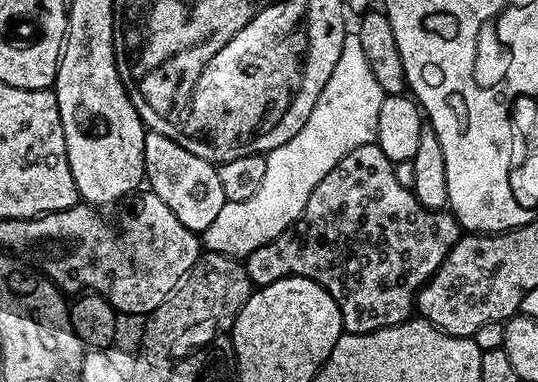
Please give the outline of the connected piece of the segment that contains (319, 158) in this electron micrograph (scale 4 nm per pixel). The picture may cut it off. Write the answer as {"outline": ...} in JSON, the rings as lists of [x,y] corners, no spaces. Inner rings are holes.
{"outline":[[[348,32],[341,44],[341,57],[333,67],[333,76],[321,88],[321,96],[317,96],[317,104],[313,104],[313,112],[309,112],[309,120],[305,120],[305,128],[293,136],[281,148],[268,150],[265,155],[265,177],[262,178],[257,192],[240,202],[227,202],[217,212],[217,217],[209,228],[201,232],[201,242],[212,254],[224,254],[230,258],[246,260],[250,254],[257,252],[265,244],[277,240],[277,236],[288,233],[294,227],[295,222],[305,212],[305,204],[309,204],[309,196],[353,148],[369,146],[375,142],[377,136],[377,116],[381,112],[381,104],[384,100],[384,92],[380,84],[377,84],[369,63],[365,60],[364,49],[355,32]]]}

